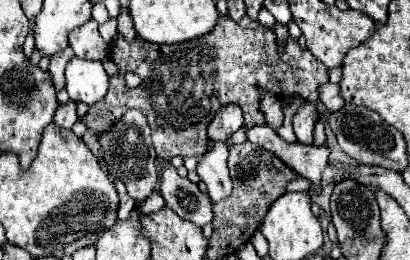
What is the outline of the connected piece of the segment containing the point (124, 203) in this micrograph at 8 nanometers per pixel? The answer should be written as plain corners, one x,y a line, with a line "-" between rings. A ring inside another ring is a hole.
113,180
113,184
115,184
117,194
119,194
119,208
117,208
117,216
119,216
119,220
127,220
129,214
131,214
131,210
135,208
135,200
127,194
125,184
123,184
121,180

